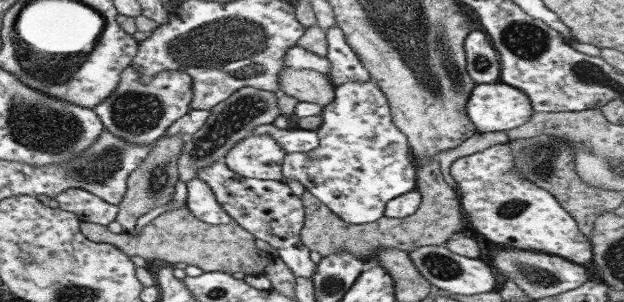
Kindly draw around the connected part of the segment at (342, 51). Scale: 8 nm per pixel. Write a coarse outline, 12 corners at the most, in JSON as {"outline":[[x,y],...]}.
{"outline":[[335,25],[326,31],[334,87],[369,81],[358,55]]}

